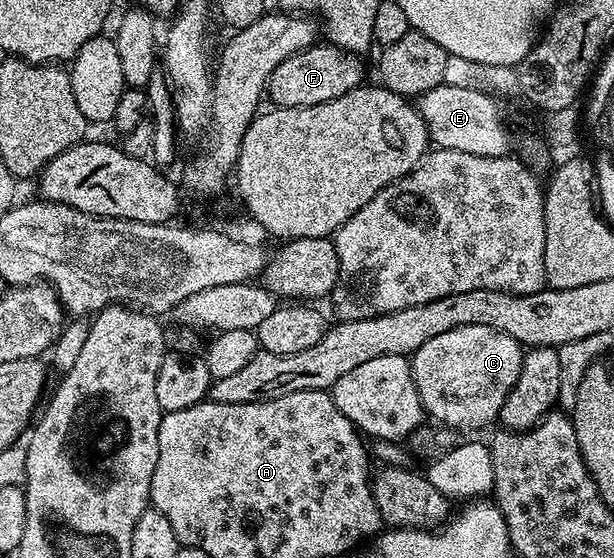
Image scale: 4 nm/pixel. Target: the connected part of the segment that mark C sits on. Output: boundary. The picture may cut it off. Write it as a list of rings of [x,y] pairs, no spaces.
[[[462,325],[458,329],[450,329],[450,333],[441,333],[439,337],[430,337],[422,349],[412,356],[412,376],[420,394],[425,412],[437,419],[437,424],[448,429],[460,427],[484,427],[487,423],[496,423],[500,410],[514,385],[520,379],[524,368],[525,348],[514,337],[506,333],[498,333],[486,325]]]

